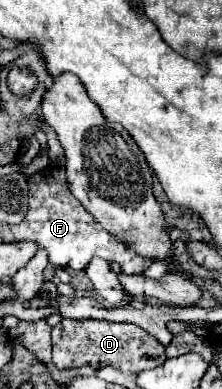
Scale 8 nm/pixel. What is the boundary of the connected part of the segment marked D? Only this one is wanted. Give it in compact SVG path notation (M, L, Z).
M63 319L53 327L53 363L59 369L91 365L93 369L115 367L121 371L139 373L143 369L153 369L167 359L165 347L151 337L145 329L133 323L113 323L99 319Z

